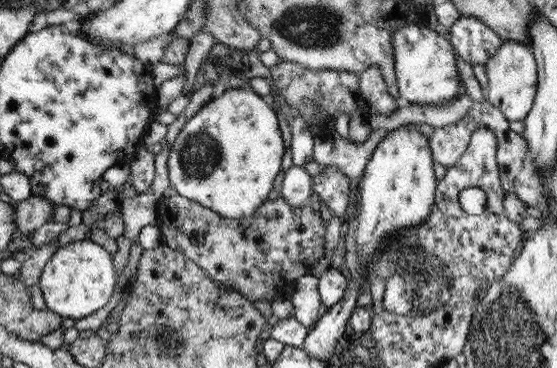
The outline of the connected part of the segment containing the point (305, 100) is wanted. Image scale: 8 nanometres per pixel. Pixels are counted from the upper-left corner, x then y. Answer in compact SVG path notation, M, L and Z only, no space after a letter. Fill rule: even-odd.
M282 60L281 63L270 68L270 73L278 90L283 94L285 102L301 113L308 128L335 120L338 112L344 112L346 115L358 112L363 116L369 116L365 100L361 95L361 75L355 71L310 69L296 62ZM316 108L324 110L324 116L327 116L325 120L320 117L319 113L314 113L318 112Z

